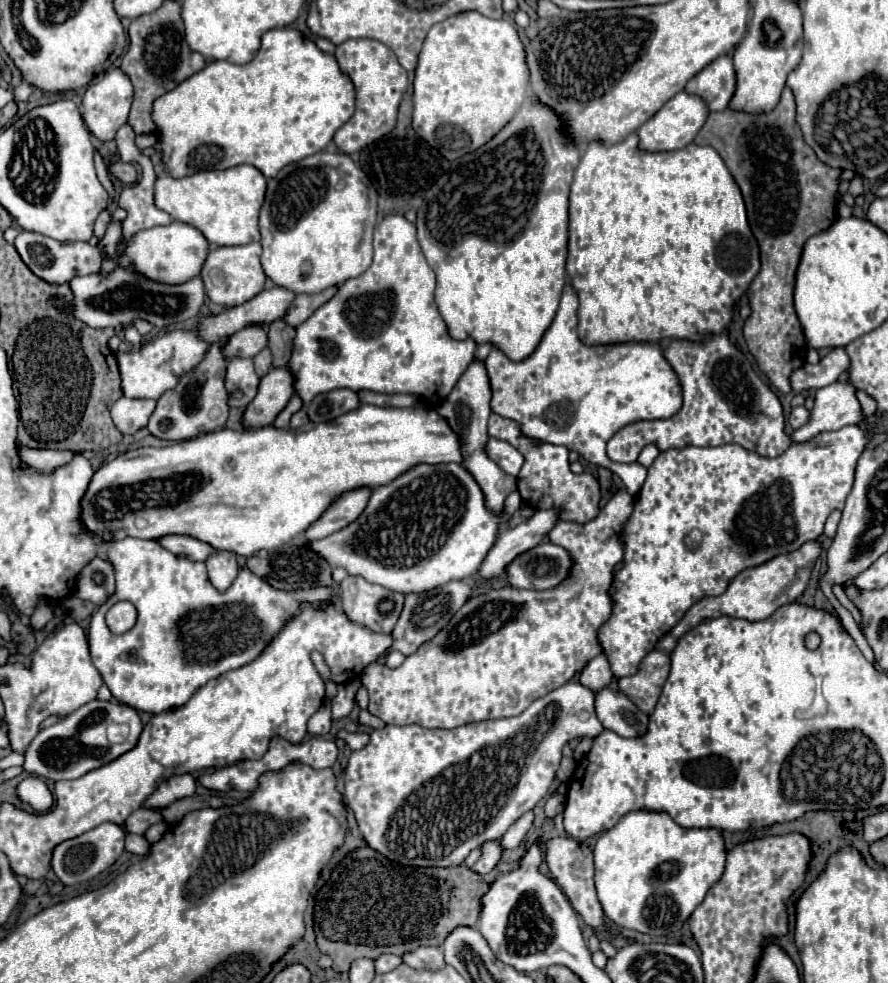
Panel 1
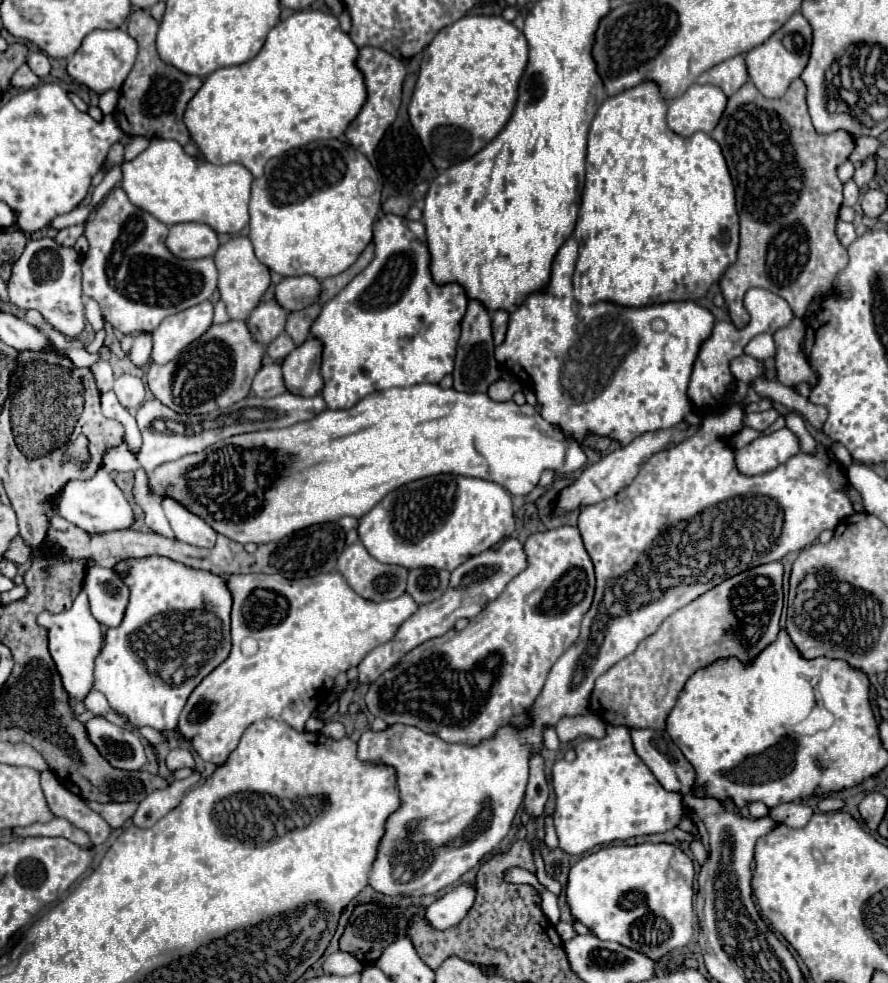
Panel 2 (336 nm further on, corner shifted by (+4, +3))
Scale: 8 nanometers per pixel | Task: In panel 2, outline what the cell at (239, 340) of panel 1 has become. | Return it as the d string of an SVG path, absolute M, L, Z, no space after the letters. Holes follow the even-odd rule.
M265 301L249 317L249 327L257 329L257 337L261 337L263 343L271 343L275 337L279 337L285 331L285 321L287 321L287 311L275 301Z

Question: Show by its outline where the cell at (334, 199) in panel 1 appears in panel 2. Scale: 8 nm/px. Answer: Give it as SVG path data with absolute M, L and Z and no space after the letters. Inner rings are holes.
M345 139L313 141L291 149L281 157L269 159L265 165L265 175L253 181L249 201L249 239L255 247L257 259L283 277L313 275L317 279L325 279L343 273L357 261L373 237L373 223L381 207L379 197L361 197L357 191L359 181L365 177L375 179L373 175L377 173L369 159Z

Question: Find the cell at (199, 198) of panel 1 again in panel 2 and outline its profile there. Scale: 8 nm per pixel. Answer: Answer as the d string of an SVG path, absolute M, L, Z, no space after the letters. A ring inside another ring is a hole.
M151 139L143 153L121 163L121 171L121 187L129 201L165 225L197 221L211 225L217 233L237 235L249 221L247 205L253 175L239 163L213 165L207 159L187 155L173 139Z

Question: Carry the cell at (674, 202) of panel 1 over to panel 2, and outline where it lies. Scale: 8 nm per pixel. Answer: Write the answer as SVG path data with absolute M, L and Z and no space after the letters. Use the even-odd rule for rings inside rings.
M653 81L641 83L637 87L631 87L619 95L607 97L589 129L589 147L587 147L587 181L583 189L583 201L577 217L577 225L573 231L575 241L579 243L579 259L575 265L573 275L573 289L575 297L583 305L593 305L599 301L613 301L627 307L647 307L655 303L667 303L667 301L697 301L707 295L709 287L721 279L725 269L735 263L737 259L737 247L739 247L739 217L735 209L735 189L733 181L725 163L725 157L721 153L721 147L711 139L707 133L693 133L691 137L681 137L673 133L667 127L665 121L667 115L667 101L663 99L659 85Z

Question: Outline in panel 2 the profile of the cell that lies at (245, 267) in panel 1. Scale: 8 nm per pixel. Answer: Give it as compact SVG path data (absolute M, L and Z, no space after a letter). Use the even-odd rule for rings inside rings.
M237 235L231 237L227 243L223 243L217 253L213 255L217 271L219 271L219 295L227 305L227 313L231 319L249 319L251 311L257 307L261 297L265 295L267 287L271 285L271 275L269 269L255 257L253 245L249 237Z

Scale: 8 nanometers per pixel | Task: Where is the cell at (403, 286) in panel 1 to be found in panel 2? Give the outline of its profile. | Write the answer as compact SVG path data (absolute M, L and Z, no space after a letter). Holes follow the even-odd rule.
M383 215L377 223L375 223L375 257L373 261L367 265L367 269L363 273L359 273L341 293L337 293L337 297L333 297L331 301L327 301L323 305L321 315L317 317L315 325L311 327L311 333L323 341L323 365L321 365L321 375L325 379L325 387L323 387L323 399L327 403L329 409L349 409L355 403L359 403L365 395L381 391L381 389L391 389L391 387L411 387L417 383L439 383L447 373L453 371L453 363L455 363L455 347L457 347L457 339L459 339L459 325L463 319L463 313L467 309L467 293L459 283L447 283L445 287L435 285L433 277L431 277L431 269L429 269L429 247L427 247L427 237L425 237L425 225L421 221L407 221L405 217L399 215ZM389 271L403 271L403 295L401 295L401 273L389 273Z

